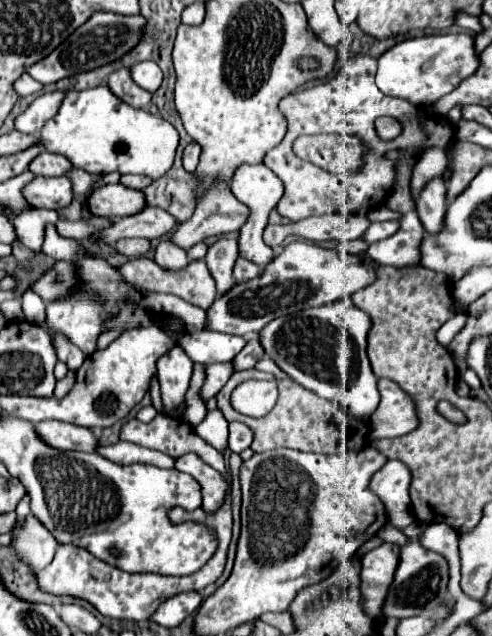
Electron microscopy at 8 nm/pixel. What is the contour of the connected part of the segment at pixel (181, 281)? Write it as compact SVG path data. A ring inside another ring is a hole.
M139 257L139 259L131 259L129 263L125 263L119 271L131 285L135 285L139 289L179 295L181 299L185 299L187 303L191 303L195 307L201 307L203 311L207 311L209 305L215 301L215 281L213 281L205 261L191 261L181 273L171 273L171 271L161 269L155 261L151 261L147 257Z

